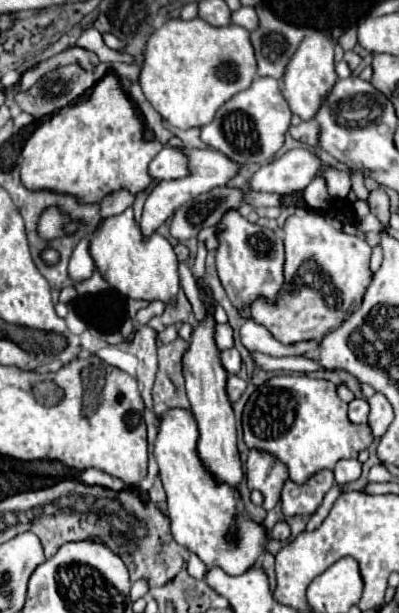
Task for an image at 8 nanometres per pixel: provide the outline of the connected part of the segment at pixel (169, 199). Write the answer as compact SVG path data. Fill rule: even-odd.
M176 136L169 141L169 145L183 150L183 154L189 160L189 174L185 178L177 178L177 180L163 180L151 190L151 194L149 194L149 198L145 202L145 208L143 208L143 218L141 218L141 230L143 230L145 236L153 234L181 204L193 200L195 196L199 196L203 192L209 192L209 190L213 190L217 186L225 186L241 170L241 164L227 158L219 150L213 150L213 148L201 148L201 150L199 148L185 148L181 140Z

